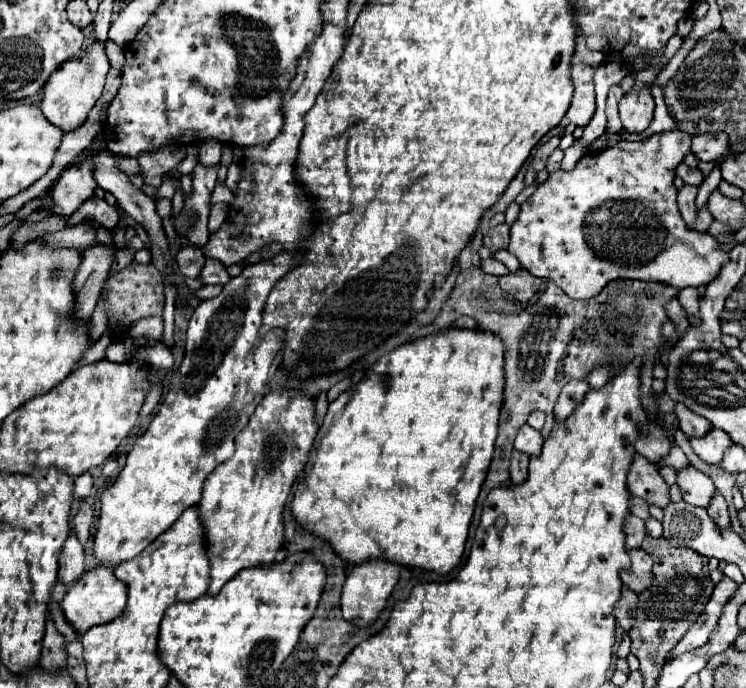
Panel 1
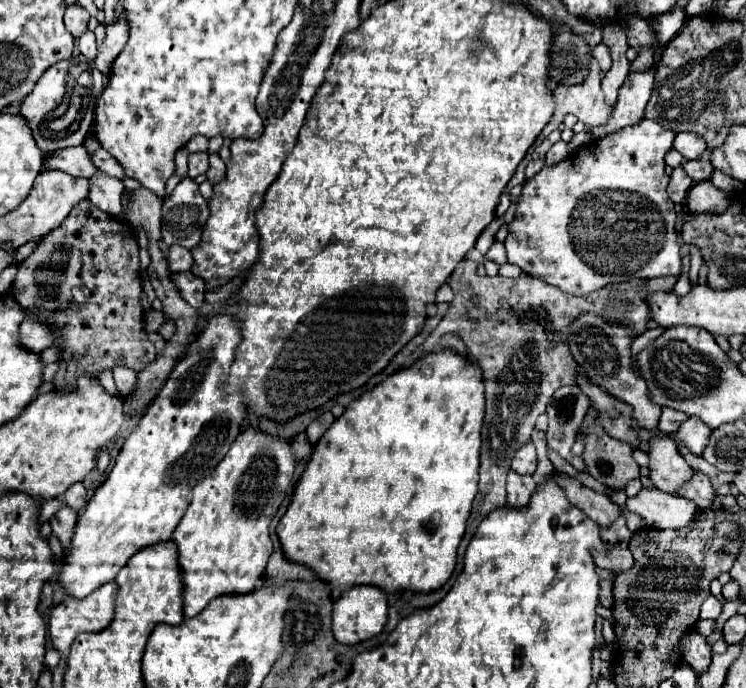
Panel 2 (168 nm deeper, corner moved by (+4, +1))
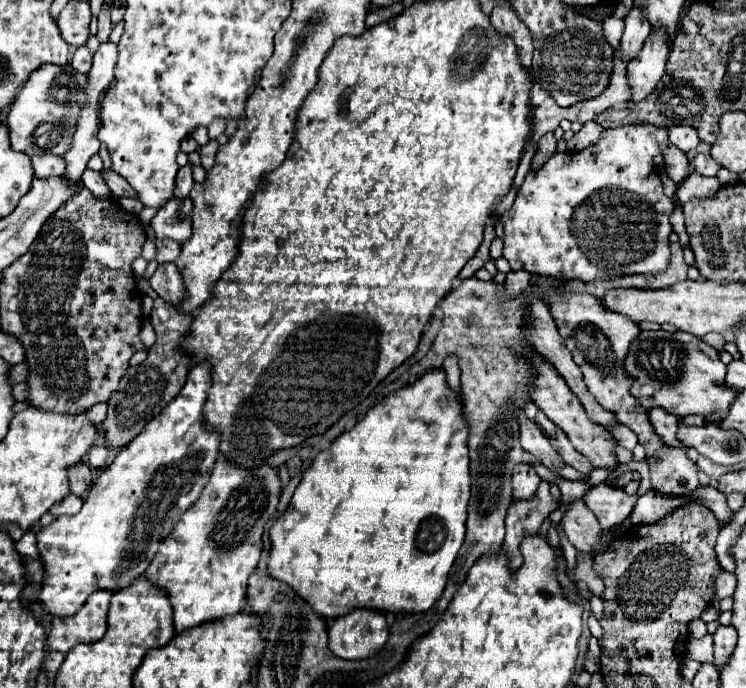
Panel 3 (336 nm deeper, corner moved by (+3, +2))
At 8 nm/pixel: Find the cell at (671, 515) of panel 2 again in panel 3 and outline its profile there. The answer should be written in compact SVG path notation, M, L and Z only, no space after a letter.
M605 483L593 487L585 495L585 505L595 513L603 529L613 529L623 523L635 507L639 495L627 495L623 489L613 489Z

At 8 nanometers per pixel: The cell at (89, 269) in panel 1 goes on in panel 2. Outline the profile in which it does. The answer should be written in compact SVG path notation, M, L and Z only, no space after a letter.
M26 314L20 324L20 342L30 352L42 352L52 346L52 332L46 324L42 324L34 314Z

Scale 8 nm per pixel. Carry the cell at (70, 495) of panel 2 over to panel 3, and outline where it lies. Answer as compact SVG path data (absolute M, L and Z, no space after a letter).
M79 463L79 467L75 467L75 471L71 471L71 491L77 497L85 497L89 485L91 485L89 465L87 463Z

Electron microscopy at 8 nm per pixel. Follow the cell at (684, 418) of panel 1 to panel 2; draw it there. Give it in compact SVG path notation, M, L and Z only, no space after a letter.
M662 408L662 416L660 416L660 430L666 434L676 434L680 424L686 420L688 416L684 412L672 410L672 408Z

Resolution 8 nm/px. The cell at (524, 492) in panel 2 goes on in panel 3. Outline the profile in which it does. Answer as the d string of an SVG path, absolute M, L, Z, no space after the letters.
M543 481L537 489L537 493L533 495L533 499L525 499L525 501L513 501L507 509L507 535L505 535L505 543L503 549L511 555L511 567L517 569L523 563L523 557L519 553L519 543L523 539L525 533L537 533L543 519L557 509L557 503L553 501L551 493L549 493L549 483Z

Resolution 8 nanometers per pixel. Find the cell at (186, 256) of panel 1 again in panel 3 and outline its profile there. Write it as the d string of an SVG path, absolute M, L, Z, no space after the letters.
M157 239L155 241L157 245L157 261L159 263L169 263L169 261L175 261L179 255L181 255L181 245L173 239Z

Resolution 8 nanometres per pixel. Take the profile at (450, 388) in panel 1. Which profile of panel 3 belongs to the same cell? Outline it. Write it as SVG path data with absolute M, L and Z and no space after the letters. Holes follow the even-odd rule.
M441 367L429 369L425 375L421 375L415 383L389 393L383 397L375 407L367 411L367 415L347 433L341 433L329 449L321 451L313 463L307 467L307 471L301 477L301 483L297 485L295 493L288 509L275 521L275 525L269 531L271 539L271 557L269 557L269 575L273 579L283 579L287 585L291 585L303 599L307 599L319 615L327 617L339 617L345 615L349 609L355 607L369 607L377 611L405 611L405 613L419 613L431 609L431 605L441 597L447 575L455 563L457 551L463 545L465 539L465 521L467 521L467 503L471 497L471 473L469 473L469 423L463 413L463 403L459 395L447 385L445 371ZM441 397L449 397L449 407L441 409L437 407L437 401Z

